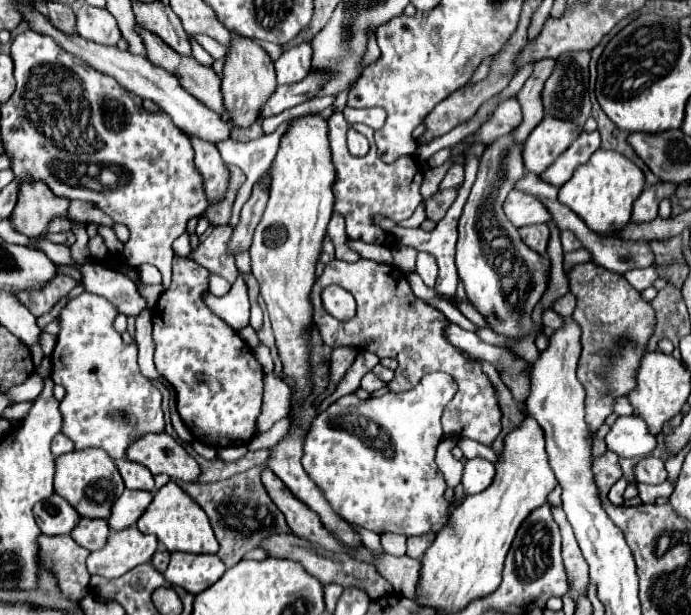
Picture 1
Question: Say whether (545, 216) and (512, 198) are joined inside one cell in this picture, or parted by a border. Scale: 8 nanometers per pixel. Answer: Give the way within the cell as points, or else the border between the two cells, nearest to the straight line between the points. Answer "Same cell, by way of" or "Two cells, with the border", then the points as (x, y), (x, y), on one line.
Same cell, by way of (527, 210)

